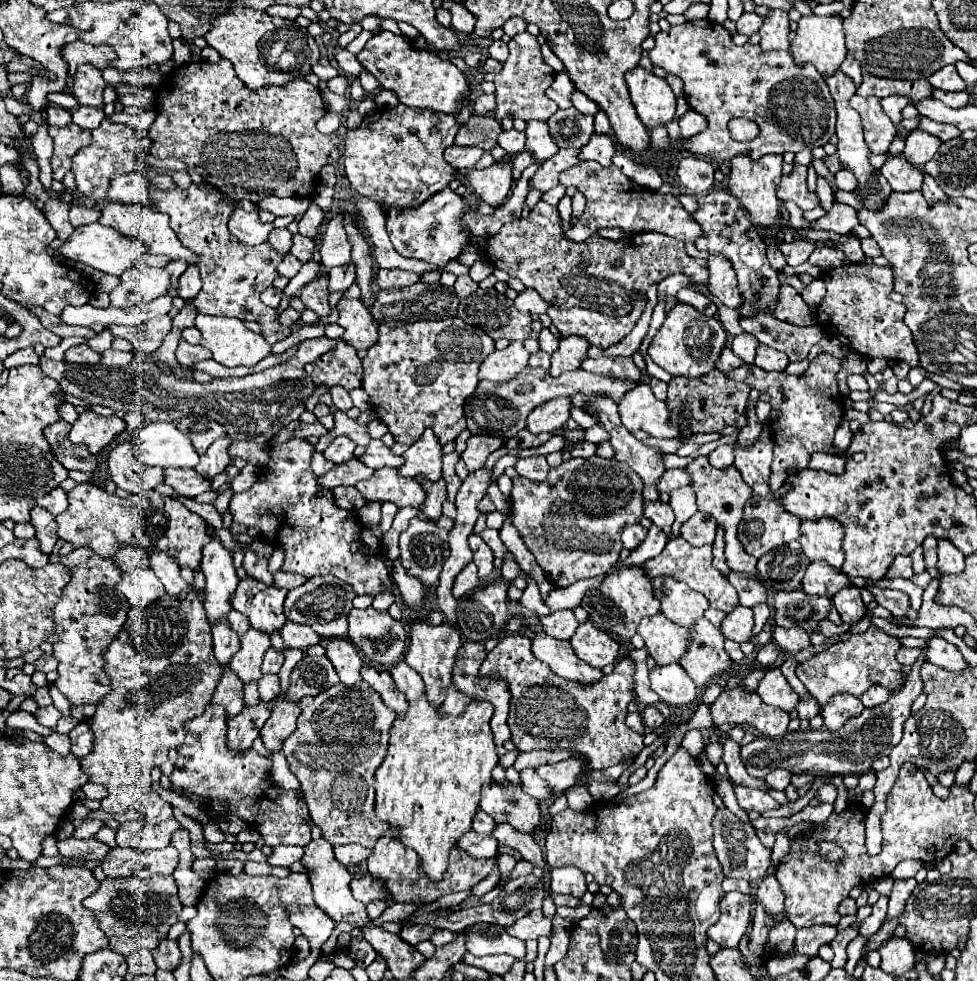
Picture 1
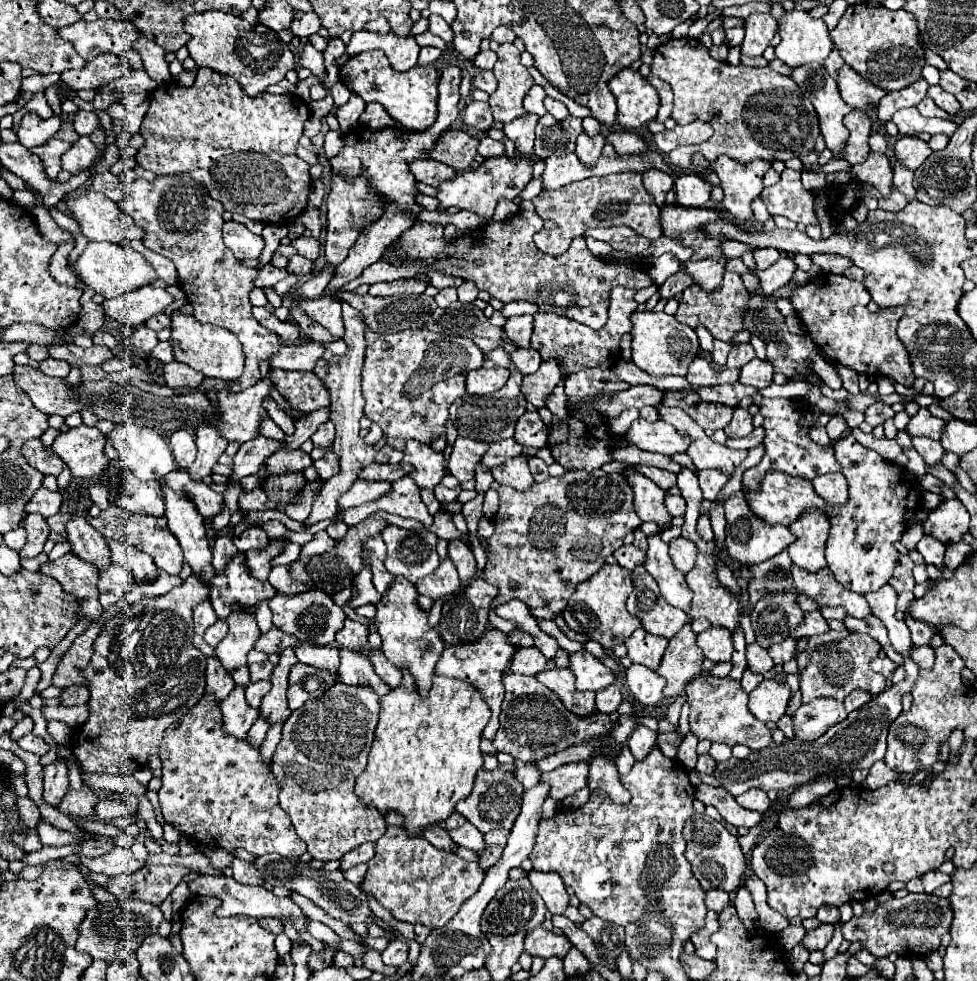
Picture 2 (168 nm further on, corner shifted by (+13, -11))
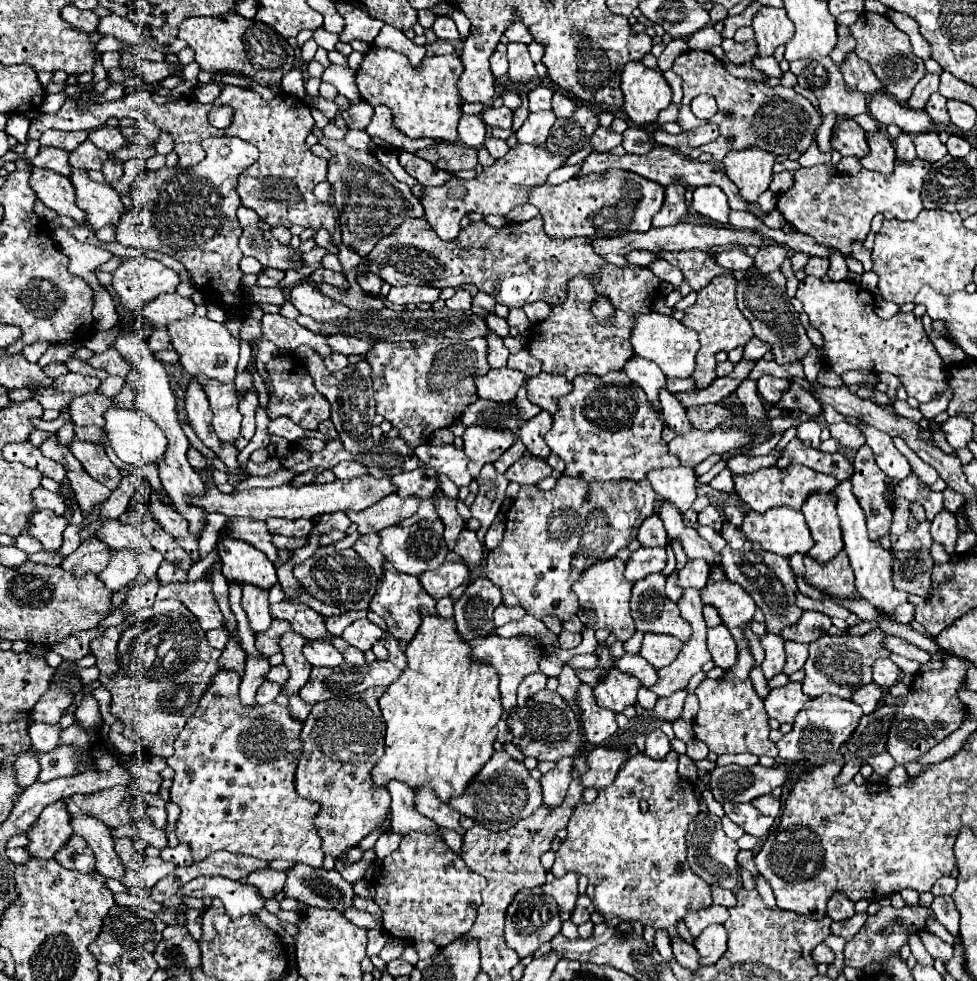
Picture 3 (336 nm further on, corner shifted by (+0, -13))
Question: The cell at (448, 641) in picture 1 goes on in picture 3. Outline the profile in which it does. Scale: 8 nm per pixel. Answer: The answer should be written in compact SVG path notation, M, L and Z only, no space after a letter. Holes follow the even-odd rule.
M385 562L383 564L383 578L379 580L377 594L371 600L371 610L375 614L379 614L387 622L387 630L399 640L399 644L403 648L407 648L407 644L413 640L413 636L415 636L415 632L417 632L417 628L421 624L421 608L429 610L431 614L437 614L435 600L431 596L427 596L427 592L419 584L417 576L397 572L391 566L391 562Z

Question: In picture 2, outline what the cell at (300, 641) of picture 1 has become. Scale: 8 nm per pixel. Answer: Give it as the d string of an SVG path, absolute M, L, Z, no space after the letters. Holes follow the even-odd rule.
M272 628L268 634L262 634L258 638L258 646L254 646L256 650L262 650L266 654L282 654L286 648L294 648L298 644L298 638Z

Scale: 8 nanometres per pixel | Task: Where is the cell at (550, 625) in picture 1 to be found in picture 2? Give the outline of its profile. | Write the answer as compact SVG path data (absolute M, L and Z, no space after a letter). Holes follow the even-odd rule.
M520 646L512 658L510 672L502 676L506 696L500 712L500 728L492 744L498 752L506 752L522 762L536 762L538 758L562 752L580 742L606 740L610 736L608 732L612 730L608 714L592 712L590 716L576 716L566 710L566 706L552 690L548 690L534 678L538 670L546 668L546 662L546 656L536 646Z

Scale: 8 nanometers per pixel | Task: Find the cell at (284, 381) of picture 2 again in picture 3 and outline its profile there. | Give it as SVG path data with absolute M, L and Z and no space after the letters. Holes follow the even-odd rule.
M287 352L277 354L273 360L267 362L265 370L269 372L269 380L271 380L269 382L269 404L267 404L267 414L271 420L275 420L279 416L287 416L289 420L293 420L295 424L299 424L305 430L317 430L319 422L329 418L331 406L313 386L313 380L311 380L307 368L303 364L299 364L297 360L291 360L291 354L287 354Z

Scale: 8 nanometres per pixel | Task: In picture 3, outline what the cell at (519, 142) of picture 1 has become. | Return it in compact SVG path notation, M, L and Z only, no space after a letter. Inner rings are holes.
M489 138L489 140L485 142L485 146L487 146L487 150L489 150L489 154L491 154L493 158L501 158L501 156L509 150L509 146L505 144L505 140L501 140L501 138Z

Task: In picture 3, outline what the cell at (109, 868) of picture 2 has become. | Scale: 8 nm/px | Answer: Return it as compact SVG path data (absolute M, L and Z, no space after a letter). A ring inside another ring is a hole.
M145 858L143 862L133 862L133 868L139 870L147 882L147 886L151 888L155 882L159 882L161 878L165 878L167 874L171 874L175 870L175 864L165 862L161 858Z

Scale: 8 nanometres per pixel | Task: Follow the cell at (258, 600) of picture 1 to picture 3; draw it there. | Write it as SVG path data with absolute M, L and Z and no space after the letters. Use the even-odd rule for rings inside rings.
M227 528L219 530L219 556L223 560L223 574L227 580L237 580L239 584L247 582L259 588L271 588L277 582L275 566L267 560L267 556L263 556L263 552L259 552L257 548L251 548L251 544L229 536Z

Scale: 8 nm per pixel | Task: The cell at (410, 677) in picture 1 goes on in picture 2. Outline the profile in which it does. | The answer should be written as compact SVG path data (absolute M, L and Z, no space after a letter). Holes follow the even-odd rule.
M380 650L370 652L370 662L376 670L376 674L382 678L382 682L386 682L390 688L398 688L402 682L402 672L396 666L390 666L390 662L386 662L386 658L382 658Z

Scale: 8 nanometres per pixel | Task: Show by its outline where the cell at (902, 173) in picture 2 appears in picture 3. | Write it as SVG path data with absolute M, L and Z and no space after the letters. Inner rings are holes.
M901 132L897 136L897 140L895 140L895 150L897 150L897 158L903 158L903 160L915 160L917 158L913 136L911 134Z

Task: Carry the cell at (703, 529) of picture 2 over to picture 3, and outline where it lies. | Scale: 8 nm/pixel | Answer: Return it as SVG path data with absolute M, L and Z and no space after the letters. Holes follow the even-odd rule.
M707 506L705 510L701 510L699 512L699 518L697 518L697 522L701 524L701 526L711 526L713 530L721 530L721 526L723 526L723 518L721 518L721 512L717 512L713 506Z

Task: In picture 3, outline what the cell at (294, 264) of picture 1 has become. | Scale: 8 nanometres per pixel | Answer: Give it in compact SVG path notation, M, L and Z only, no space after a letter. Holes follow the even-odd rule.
M265 268L259 276L257 276L257 286L277 286L281 280L283 280L283 272L277 272L277 270L269 270Z

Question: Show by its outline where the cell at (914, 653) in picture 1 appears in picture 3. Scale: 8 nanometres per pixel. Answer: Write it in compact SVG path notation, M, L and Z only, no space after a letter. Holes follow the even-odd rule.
M889 658L875 660L875 664L873 664L873 682L875 684L879 684L883 690L889 690L889 686L893 686L897 680L899 680L899 668Z

